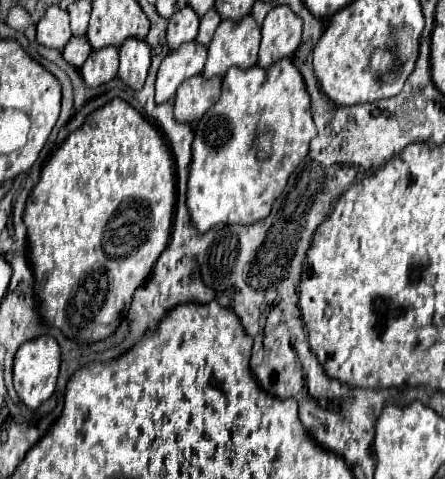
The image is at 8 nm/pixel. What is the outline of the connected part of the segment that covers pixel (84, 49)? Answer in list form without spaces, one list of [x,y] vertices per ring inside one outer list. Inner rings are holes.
[[[71,37],[63,49],[65,61],[77,69],[83,65],[83,61],[89,57],[89,53],[91,53],[91,45],[89,45],[87,37]]]

